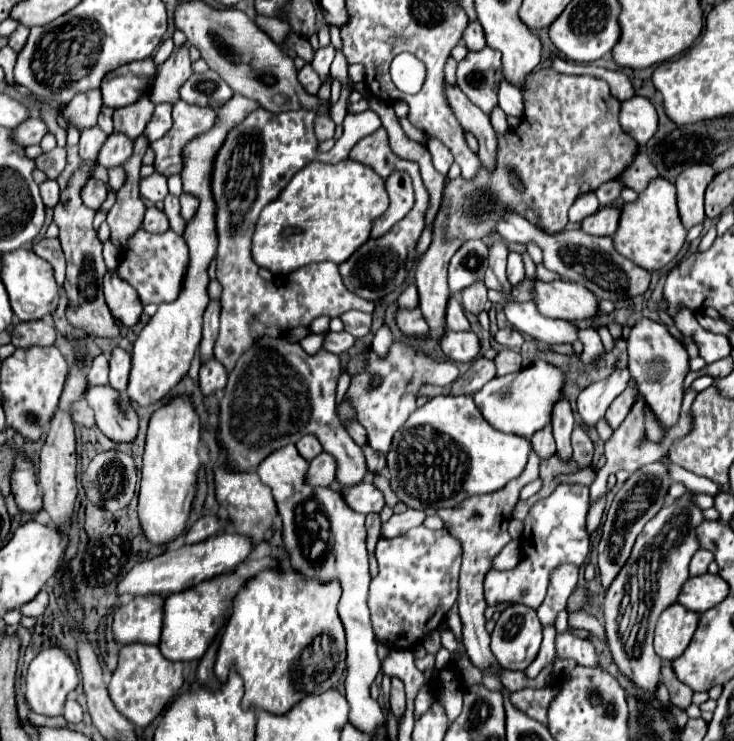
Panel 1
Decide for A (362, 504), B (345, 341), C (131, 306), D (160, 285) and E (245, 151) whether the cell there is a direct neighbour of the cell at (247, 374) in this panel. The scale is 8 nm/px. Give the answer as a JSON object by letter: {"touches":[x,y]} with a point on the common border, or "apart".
{"A":{"touches":[353,485]},"B":{"touches":[330,351]},"C":"apart","D":"apart","E":{"touches":[252,343]}}

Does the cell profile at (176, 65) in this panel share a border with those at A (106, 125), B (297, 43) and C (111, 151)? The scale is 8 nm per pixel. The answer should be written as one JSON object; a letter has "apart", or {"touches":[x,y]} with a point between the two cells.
{"A":"apart","B":"apart","C":"apart"}

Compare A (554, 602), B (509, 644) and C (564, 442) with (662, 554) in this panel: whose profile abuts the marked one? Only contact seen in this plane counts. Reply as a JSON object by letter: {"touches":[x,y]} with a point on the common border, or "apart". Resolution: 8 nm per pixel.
{"A":"apart","B":"apart","C":"apart"}

